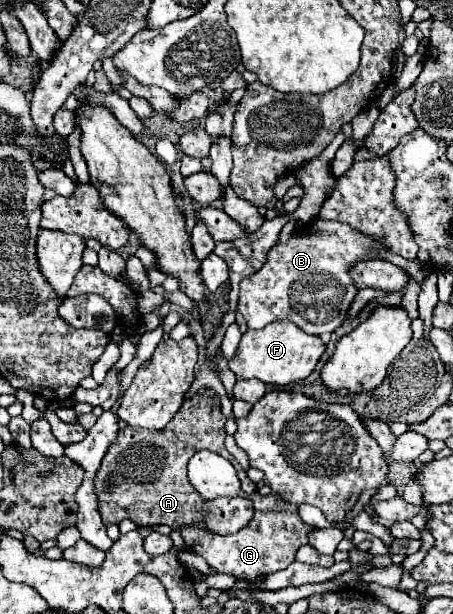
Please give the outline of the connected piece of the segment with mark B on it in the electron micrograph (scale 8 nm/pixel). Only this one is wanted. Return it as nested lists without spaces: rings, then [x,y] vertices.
[[[314,219],[302,231],[294,233],[288,241],[276,243],[270,249],[268,261],[264,263],[264,267],[258,273],[246,277],[240,283],[238,311],[246,319],[248,329],[262,329],[272,321],[288,319],[288,321],[296,323],[300,329],[304,329],[310,335],[334,333],[342,325],[342,321],[346,319],[350,303],[354,301],[354,297],[358,293],[358,289],[354,287],[354,281],[350,279],[348,271],[350,271],[350,267],[354,267],[354,263],[368,261],[370,251],[376,251],[376,253],[378,251],[390,251],[390,247],[386,247],[386,243],[382,243],[382,241],[376,241],[376,239],[356,231],[348,223]]]

